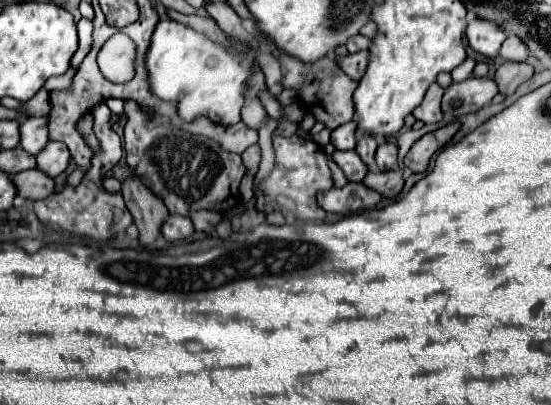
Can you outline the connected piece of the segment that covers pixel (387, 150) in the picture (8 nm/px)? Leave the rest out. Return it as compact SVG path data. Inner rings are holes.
M381 142L377 148L377 154L375 154L375 160L377 160L377 166L381 172L391 170L397 164L397 146L391 142Z

